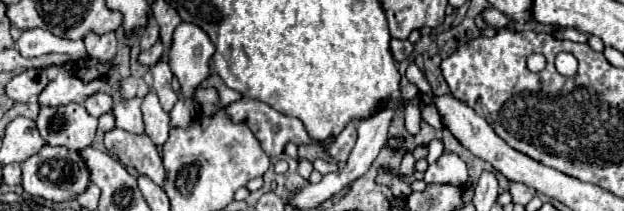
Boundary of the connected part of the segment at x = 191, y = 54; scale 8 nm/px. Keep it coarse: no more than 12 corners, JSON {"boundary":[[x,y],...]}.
{"boundary":[[191,22],[173,32],[167,52],[181,96],[211,74],[209,36]]}

